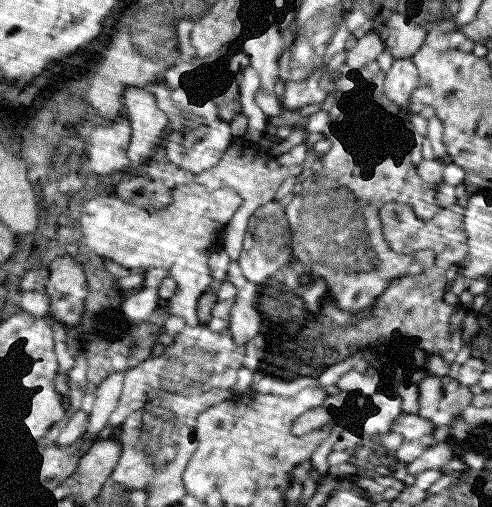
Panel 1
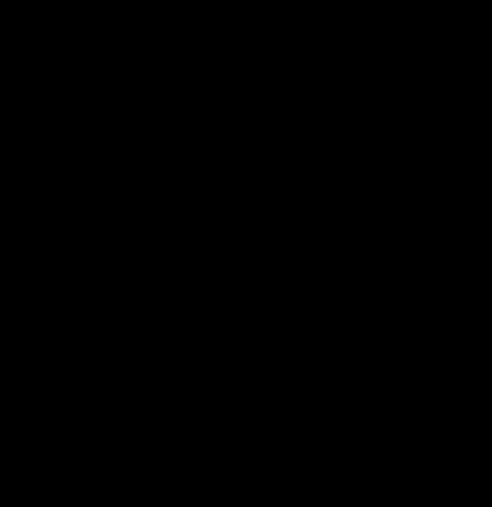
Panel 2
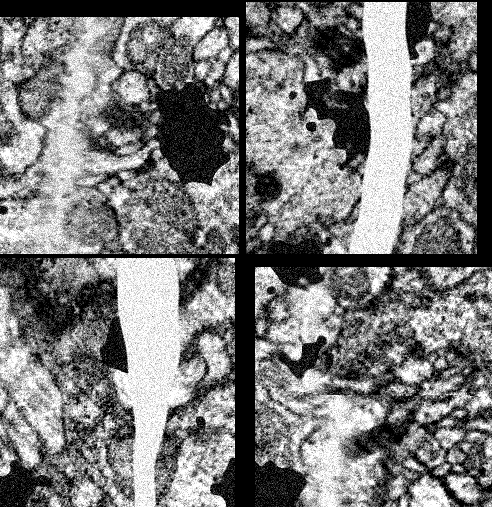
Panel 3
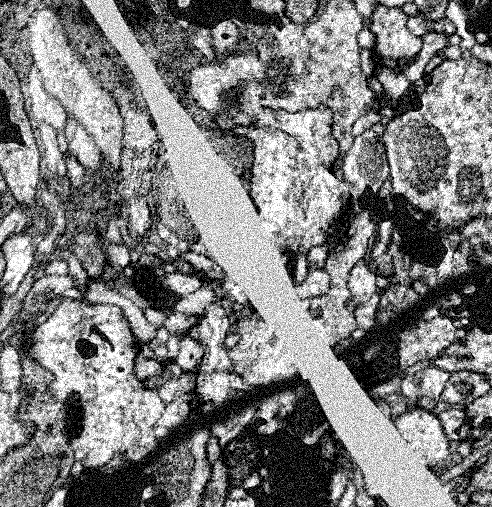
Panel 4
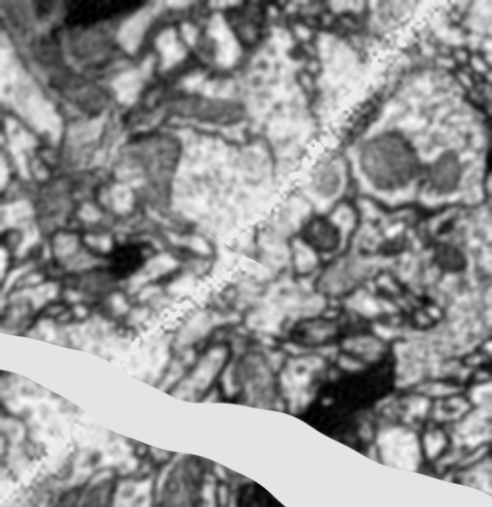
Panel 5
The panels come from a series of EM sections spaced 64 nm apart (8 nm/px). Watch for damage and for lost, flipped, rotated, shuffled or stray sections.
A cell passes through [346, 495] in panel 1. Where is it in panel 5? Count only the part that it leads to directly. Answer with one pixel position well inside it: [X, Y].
[400, 448]

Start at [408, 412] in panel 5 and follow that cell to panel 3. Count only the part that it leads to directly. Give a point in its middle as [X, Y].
[433, 453]

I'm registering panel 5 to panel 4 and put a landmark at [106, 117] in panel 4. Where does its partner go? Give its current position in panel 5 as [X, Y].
[46, 123]

